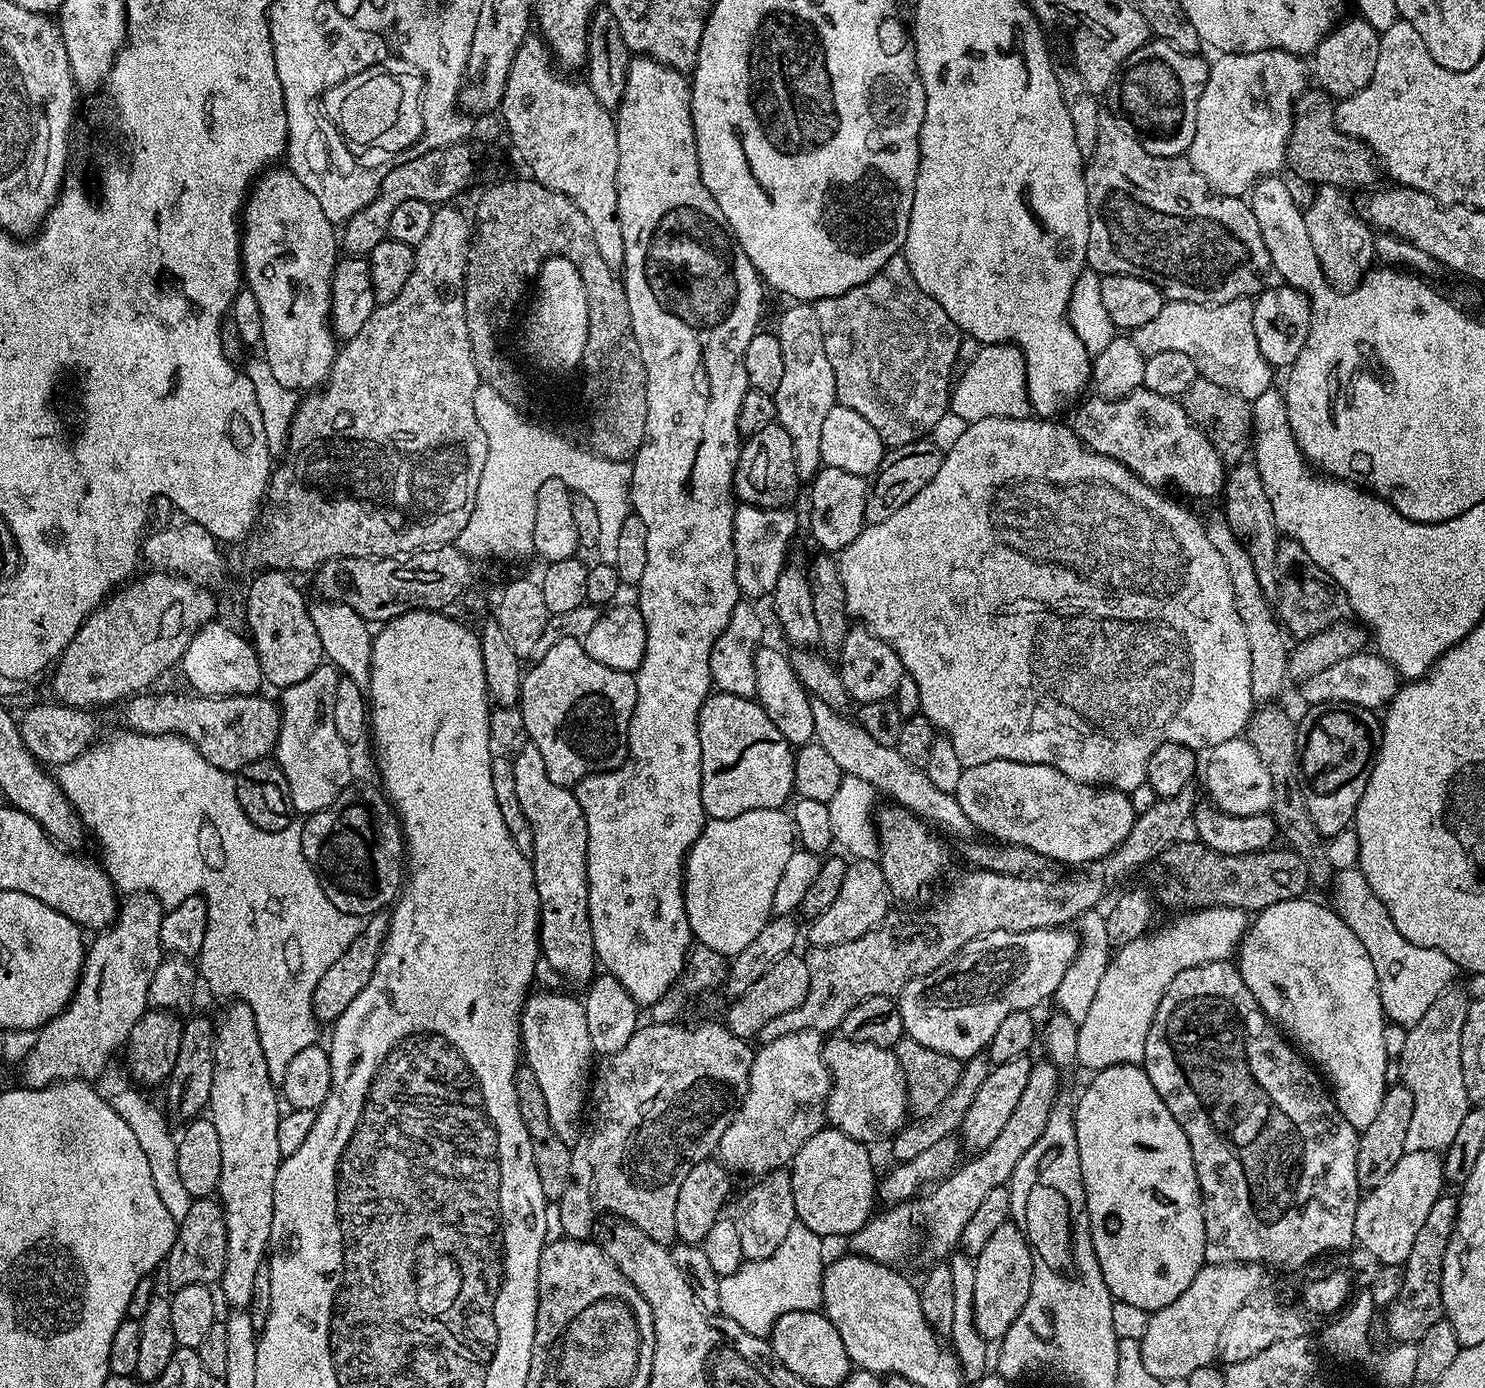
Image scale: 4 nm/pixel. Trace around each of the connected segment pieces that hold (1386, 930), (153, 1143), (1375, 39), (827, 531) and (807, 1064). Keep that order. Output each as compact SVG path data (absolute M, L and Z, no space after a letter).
M1359 867L1337 871L1330 894L1334 911L1346 922L1346 926L1350 926L1350 930L1354 930L1354 934L1358 934L1358 942L1366 946L1366 954L1370 954L1370 962L1374 962L1385 1017L1393 1024L1412 1028L1418 1018L1434 1006L1436 999L1453 987L1452 979L1458 976L1456 964L1438 950L1406 942L1406 938L1398 934L1394 918L1390 918L1386 906L1382 906L1382 898L1370 890L1370 882L1366 882Z
M132 1088L118 1093L116 1097L111 1097L110 1102L114 1110L118 1110L118 1115L126 1121L126 1126L134 1130L134 1135L138 1137L138 1142L142 1146L142 1154L146 1154L146 1162L150 1162L154 1190L158 1190L158 1198L162 1198L164 1209L170 1210L170 1214L179 1222L182 1218L186 1218L186 1210L190 1210L194 1197L189 1194L186 1186L182 1186L182 1177L178 1175L177 1137L168 1133L169 1117L163 1111L160 1113L142 1093L135 1092L140 1090Z
M1362 18L1345 19L1332 29L1332 33L1326 36L1318 45L1314 53L1314 80L1321 92L1327 92L1329 97L1337 101L1350 98L1358 94L1374 78L1374 66L1378 66L1378 46L1380 45L1380 33L1370 26Z
M821 467L810 481L812 487L812 509L808 512L808 524L812 527L812 536L828 554L843 552L858 534L866 527L866 498L870 487L869 481L858 474L846 470Z
M821 1033L786 1034L786 1038L778 1038L778 1042L757 1047L750 1066L746 1098L720 1139L720 1163L729 1173L745 1172L752 1176L748 1178L759 1178L791 1165L804 1143L826 1127L831 1088L832 1076L824 1061Z

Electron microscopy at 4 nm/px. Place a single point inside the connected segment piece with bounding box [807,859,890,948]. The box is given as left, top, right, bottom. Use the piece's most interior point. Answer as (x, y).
(861, 905)

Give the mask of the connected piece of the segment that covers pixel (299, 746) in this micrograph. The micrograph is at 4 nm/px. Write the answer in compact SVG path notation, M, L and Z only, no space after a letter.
M322 662L302 682L279 693L280 733L274 749L275 763L286 774L290 798L297 813L311 814L330 806L347 784L353 783L350 745L334 726L334 694L342 673L330 662Z

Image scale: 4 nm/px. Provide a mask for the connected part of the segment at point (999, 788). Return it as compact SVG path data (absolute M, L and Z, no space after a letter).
M999 760L998 762L982 762L982 766L970 766L964 769L962 778L958 778L956 791L958 806L970 818L973 829L985 832L985 837L999 842L1001 845L1021 844L1034 850L1049 861L1060 864L1076 864L1083 866L1091 860L1110 854L1130 834L1137 813L1132 805L1129 793L1120 792L1116 788L1083 784L1062 770L1054 770L1054 766L1045 764L1023 764Z

